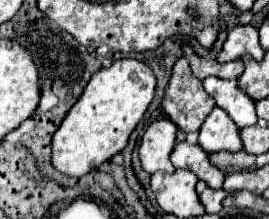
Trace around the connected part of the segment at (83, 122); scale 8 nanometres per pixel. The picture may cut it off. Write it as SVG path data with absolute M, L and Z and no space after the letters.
M119 59L107 69L99 69L79 101L69 109L51 141L51 163L67 177L83 177L101 163L117 155L129 141L129 135L145 115L155 93L153 71L137 59Z

